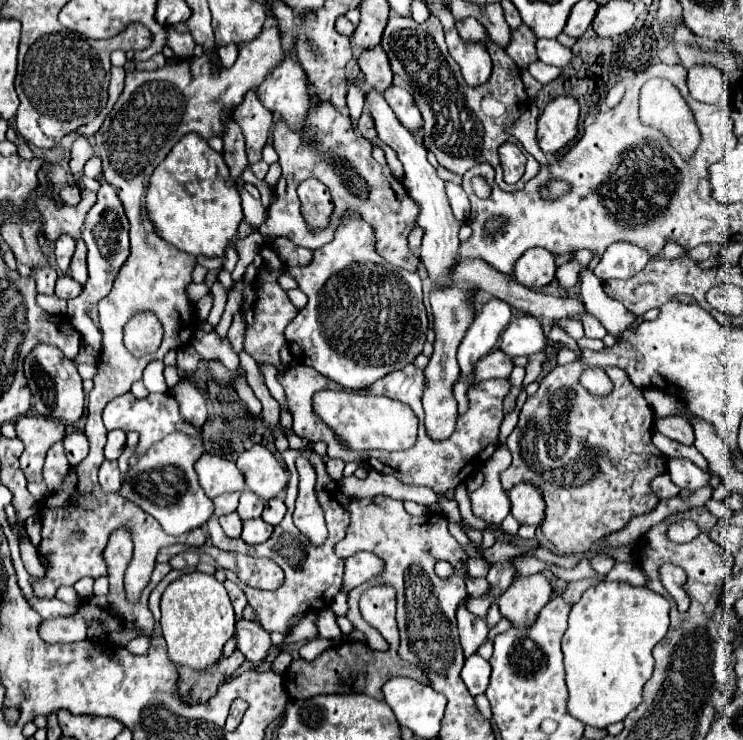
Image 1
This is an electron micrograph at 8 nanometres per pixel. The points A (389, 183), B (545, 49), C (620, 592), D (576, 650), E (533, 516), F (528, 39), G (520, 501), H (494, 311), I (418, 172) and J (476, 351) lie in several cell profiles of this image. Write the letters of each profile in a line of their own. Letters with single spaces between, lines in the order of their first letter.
A
B
C D
E G
F
H J
I

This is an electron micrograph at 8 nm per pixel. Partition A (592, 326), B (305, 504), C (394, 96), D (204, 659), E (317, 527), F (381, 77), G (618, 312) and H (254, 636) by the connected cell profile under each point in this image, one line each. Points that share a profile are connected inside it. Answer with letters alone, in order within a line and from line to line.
A
B E
C
D
F
G
H

